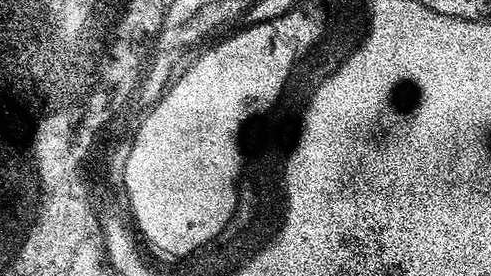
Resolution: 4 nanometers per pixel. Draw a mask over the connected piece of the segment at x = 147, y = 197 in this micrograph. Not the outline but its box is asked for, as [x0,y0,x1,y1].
[125,16,307,256]

